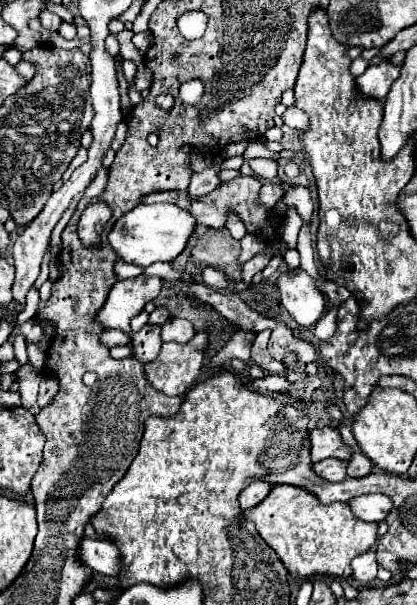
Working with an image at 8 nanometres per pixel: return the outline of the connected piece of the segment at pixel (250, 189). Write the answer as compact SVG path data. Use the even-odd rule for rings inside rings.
M237 176L231 182L223 182L219 188L215 188L211 194L201 196L201 198L191 198L187 192L179 192L179 190L169 190L169 192L155 192L145 196L141 202L143 204L155 204L155 202L171 202L177 204L185 210L189 210L199 224L209 226L209 228L225 228L227 222L227 212L235 212L241 222L245 224L249 234L259 236L263 242L279 242L281 240L281 224L283 224L283 216L275 214L273 210L267 210L261 200L259 200L259 190L261 190L261 182L257 178L251 176Z

